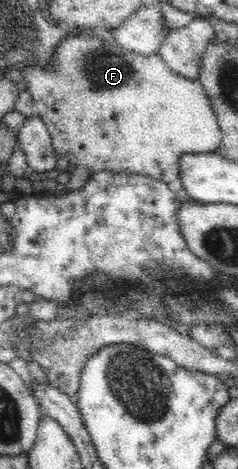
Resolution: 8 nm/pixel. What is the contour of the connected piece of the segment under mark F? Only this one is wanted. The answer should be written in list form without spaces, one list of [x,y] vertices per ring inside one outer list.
[[[87,33],[76,34],[74,36],[68,35],[65,40],[60,41],[56,45],[56,48],[53,50],[53,58],[49,60],[49,63],[45,67],[44,65],[28,66],[26,70],[22,70],[22,78],[28,92],[32,95],[33,108],[35,110],[34,115],[42,119],[52,137],[54,153],[59,158],[61,156],[68,156],[70,164],[76,167],[88,169],[90,177],[95,176],[98,172],[110,171],[110,173],[114,174],[146,174],[152,179],[157,179],[159,182],[169,183],[181,176],[180,165],[182,155],[216,153],[218,150],[217,146],[221,144],[221,127],[218,126],[209,95],[206,94],[202,83],[198,79],[190,80],[176,74],[168,68],[168,65],[166,65],[160,55],[146,56],[136,54],[122,48],[116,41],[112,41],[112,39],[102,40]]]

